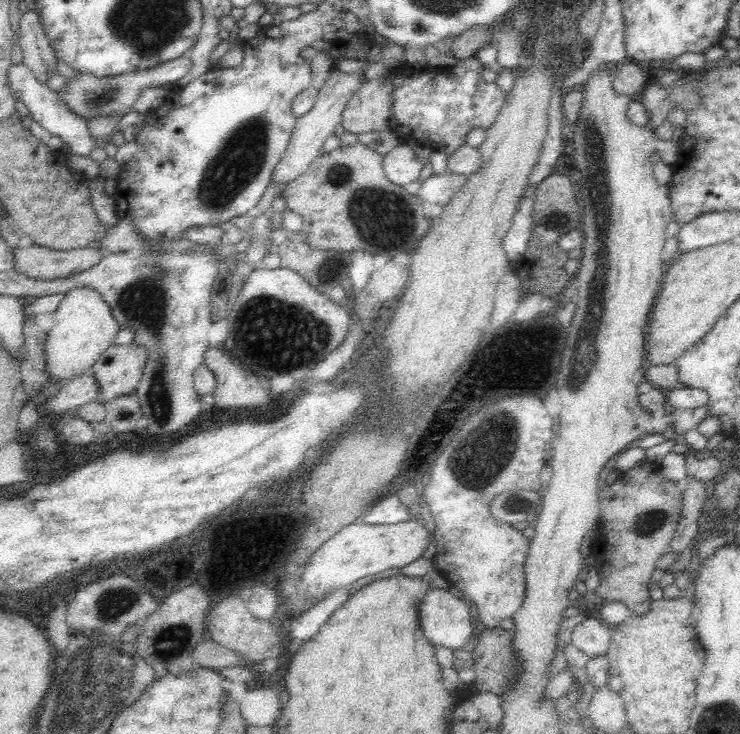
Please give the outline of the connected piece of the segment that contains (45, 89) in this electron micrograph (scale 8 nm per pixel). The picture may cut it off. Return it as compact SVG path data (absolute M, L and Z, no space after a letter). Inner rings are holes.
M23 63L14 64L8 70L8 86L13 90L14 99L20 99L28 107L28 112L32 115L34 122L38 122L48 133L62 138L64 144L69 146L69 154L88 156L96 147L98 140L91 136L88 130L88 120L78 117L70 111L68 105L64 103L64 99L60 98L60 94L48 85L41 84L39 79Z

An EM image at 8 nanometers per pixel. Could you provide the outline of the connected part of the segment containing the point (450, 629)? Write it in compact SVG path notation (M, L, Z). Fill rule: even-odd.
M431 588L424 595L424 599L418 607L418 619L424 636L435 646L445 646L454 650L466 646L466 642L472 638L472 634L477 635L477 631L472 626L472 616L470 608L463 597L455 597L448 590Z

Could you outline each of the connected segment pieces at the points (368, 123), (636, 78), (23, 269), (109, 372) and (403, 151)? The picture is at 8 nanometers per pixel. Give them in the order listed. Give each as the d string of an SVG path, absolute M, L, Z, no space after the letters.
M384 79L361 84L342 112L341 124L345 132L364 134L389 128L392 122L392 91L392 83Z
M624 60L613 66L612 88L616 94L628 94L634 98L643 90L649 80L649 71L638 68L633 60Z
M34 243L13 249L13 269L36 280L66 278L84 272L103 257L104 252L89 246L72 250L50 250Z
M134 342L126 346L109 346L93 364L93 377L99 386L96 402L132 394L140 382L147 352Z
M407 142L399 145L383 155L383 166L386 178L397 186L418 181L423 169L423 162L418 159L414 149Z

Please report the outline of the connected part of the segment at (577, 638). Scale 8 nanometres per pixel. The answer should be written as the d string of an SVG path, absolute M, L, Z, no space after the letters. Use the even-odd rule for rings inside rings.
M586 615L584 620L574 627L571 644L592 659L607 654L610 639L611 628L599 618Z

